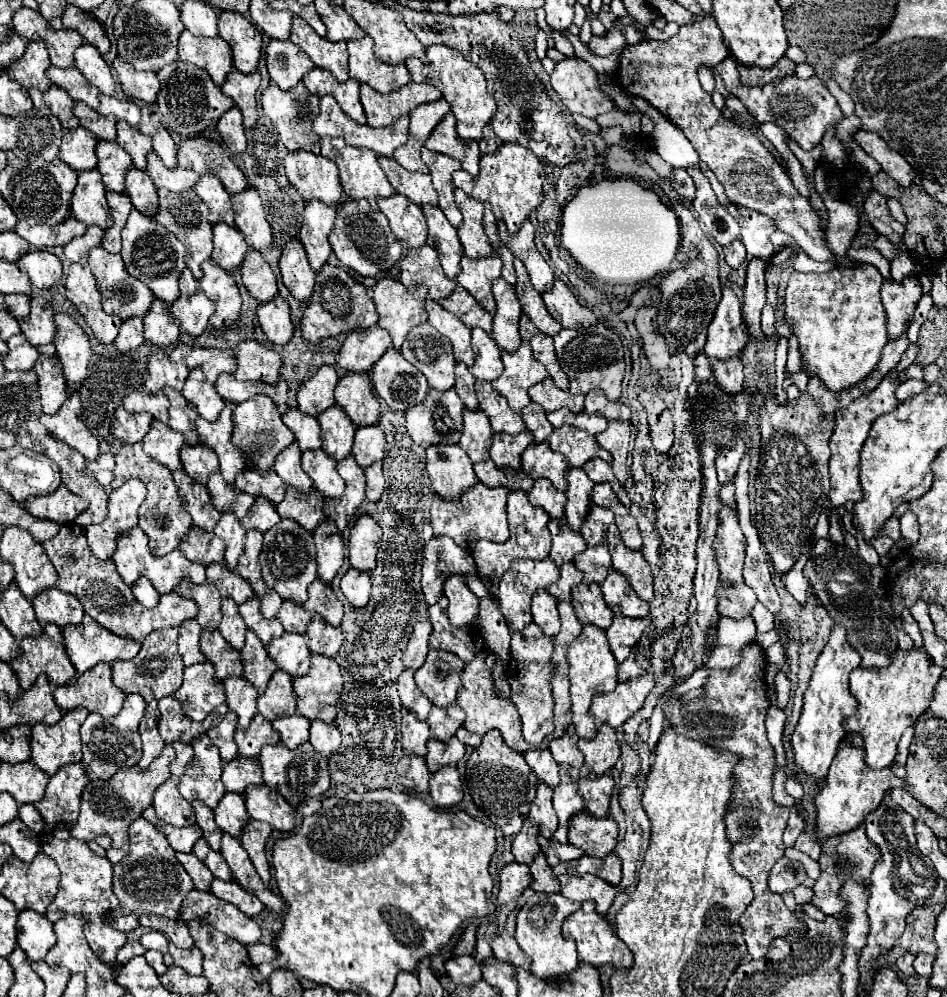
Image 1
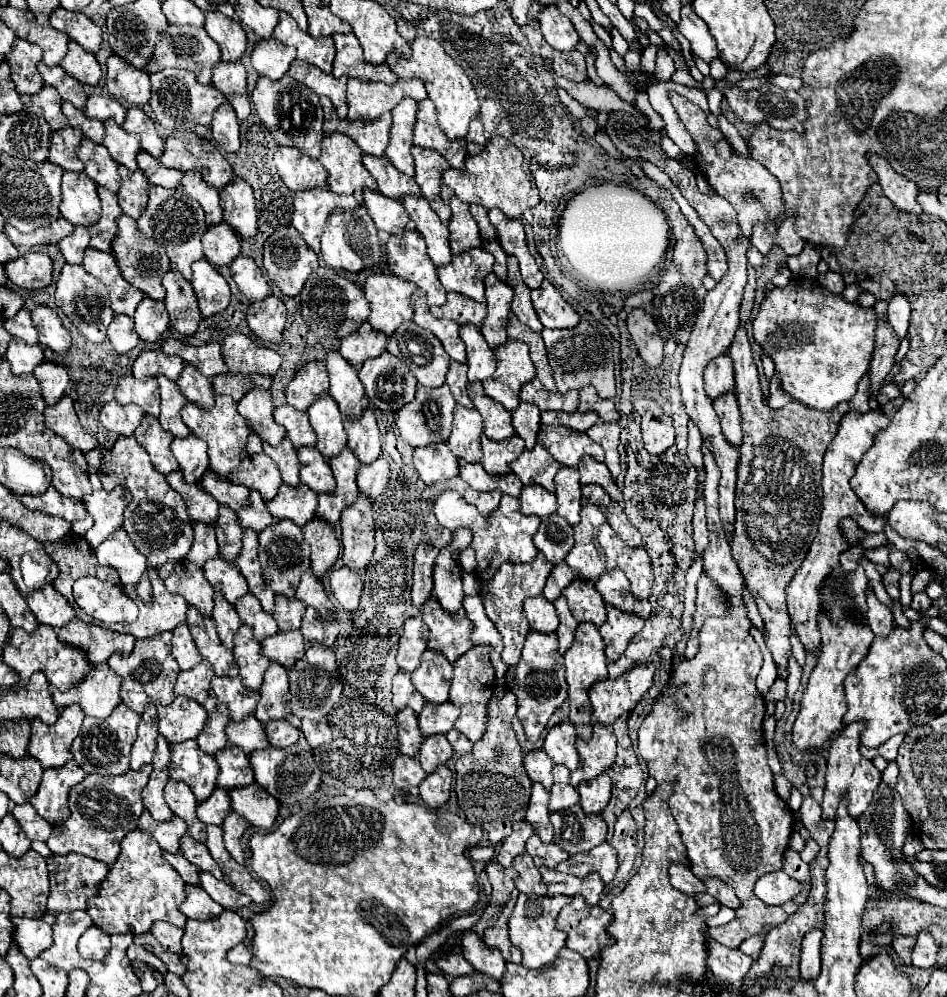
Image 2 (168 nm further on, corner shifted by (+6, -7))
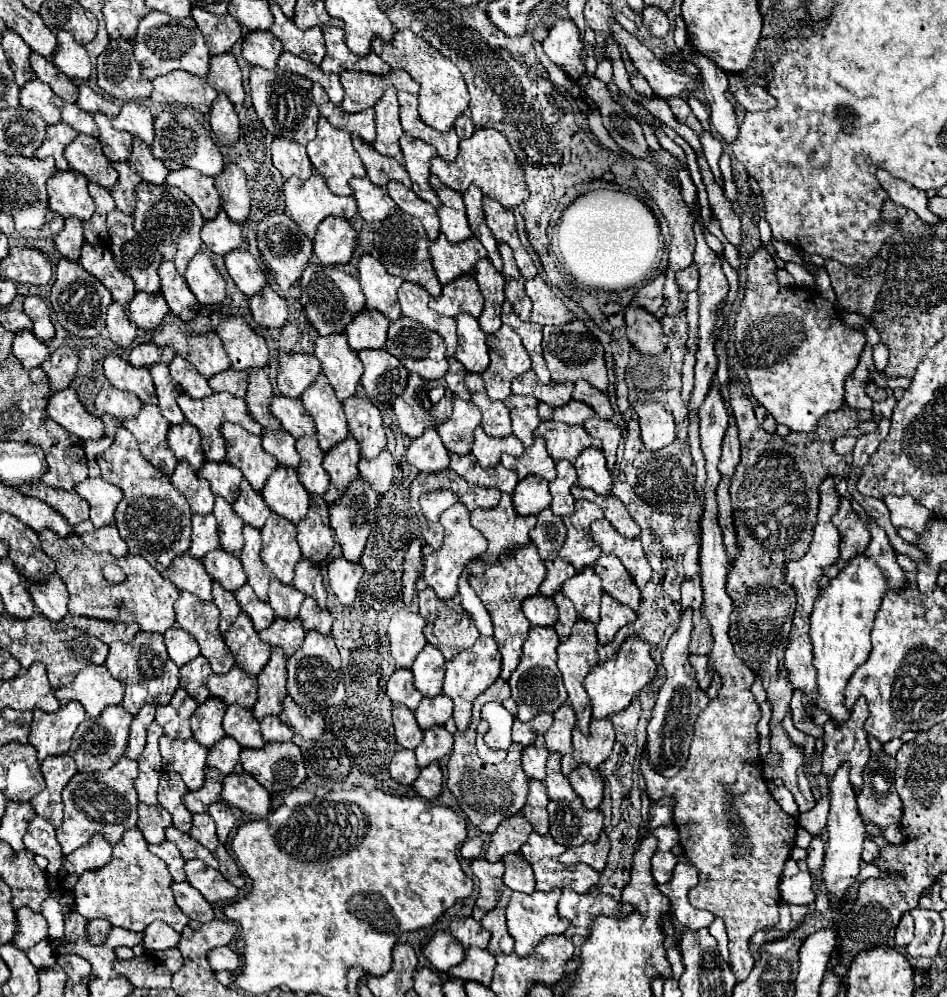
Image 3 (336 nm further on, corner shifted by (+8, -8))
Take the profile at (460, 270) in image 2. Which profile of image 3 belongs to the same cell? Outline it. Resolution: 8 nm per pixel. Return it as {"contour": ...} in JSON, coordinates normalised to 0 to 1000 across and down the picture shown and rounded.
{"contour":[[[467,235],[460,243],[454,243],[454,257],[465,285],[475,285],[486,277],[501,277],[501,267],[507,259],[513,259],[513,253],[503,239],[475,245]]]}

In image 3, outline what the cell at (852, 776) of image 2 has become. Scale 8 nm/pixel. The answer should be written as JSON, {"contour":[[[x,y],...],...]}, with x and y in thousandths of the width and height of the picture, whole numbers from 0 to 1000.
{"contour":[[[908,698],[906,704],[902,706],[898,720],[893,722],[893,726],[883,726],[879,722],[874,722],[874,726],[870,726],[870,754],[868,754],[868,776],[872,780],[879,780],[879,776],[893,764],[898,766],[898,786],[902,788],[902,792],[906,794],[910,790],[910,774],[912,768],[919,760],[919,750],[917,750],[917,736],[912,732],[912,724],[917,720],[917,708],[914,702]]]}

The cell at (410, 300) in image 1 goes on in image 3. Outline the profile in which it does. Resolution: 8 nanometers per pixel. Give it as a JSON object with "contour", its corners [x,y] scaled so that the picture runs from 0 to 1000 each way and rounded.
{"contour":[[[384,255],[380,259],[378,275],[380,275],[380,289],[386,297],[386,309],[403,313],[412,323],[420,321],[424,313],[418,293],[427,283],[427,279],[410,275],[408,269],[391,255]]]}

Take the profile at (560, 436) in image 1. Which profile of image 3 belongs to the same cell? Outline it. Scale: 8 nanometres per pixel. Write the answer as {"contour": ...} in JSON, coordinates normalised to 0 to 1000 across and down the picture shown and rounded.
{"contour":[[[577,421],[568,427],[566,431],[574,441],[579,455],[589,463],[589,461],[600,461],[602,465],[608,463],[615,451],[627,447],[634,449],[634,441],[621,437],[621,433],[615,427],[600,427],[596,423],[585,423]]]}

